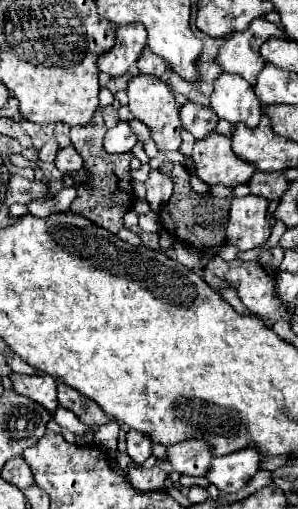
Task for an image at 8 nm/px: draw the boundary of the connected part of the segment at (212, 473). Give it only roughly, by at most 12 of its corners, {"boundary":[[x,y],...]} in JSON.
{"boundary":[[245,448],[211,462],[205,478],[237,492],[255,476],[259,452]]}

